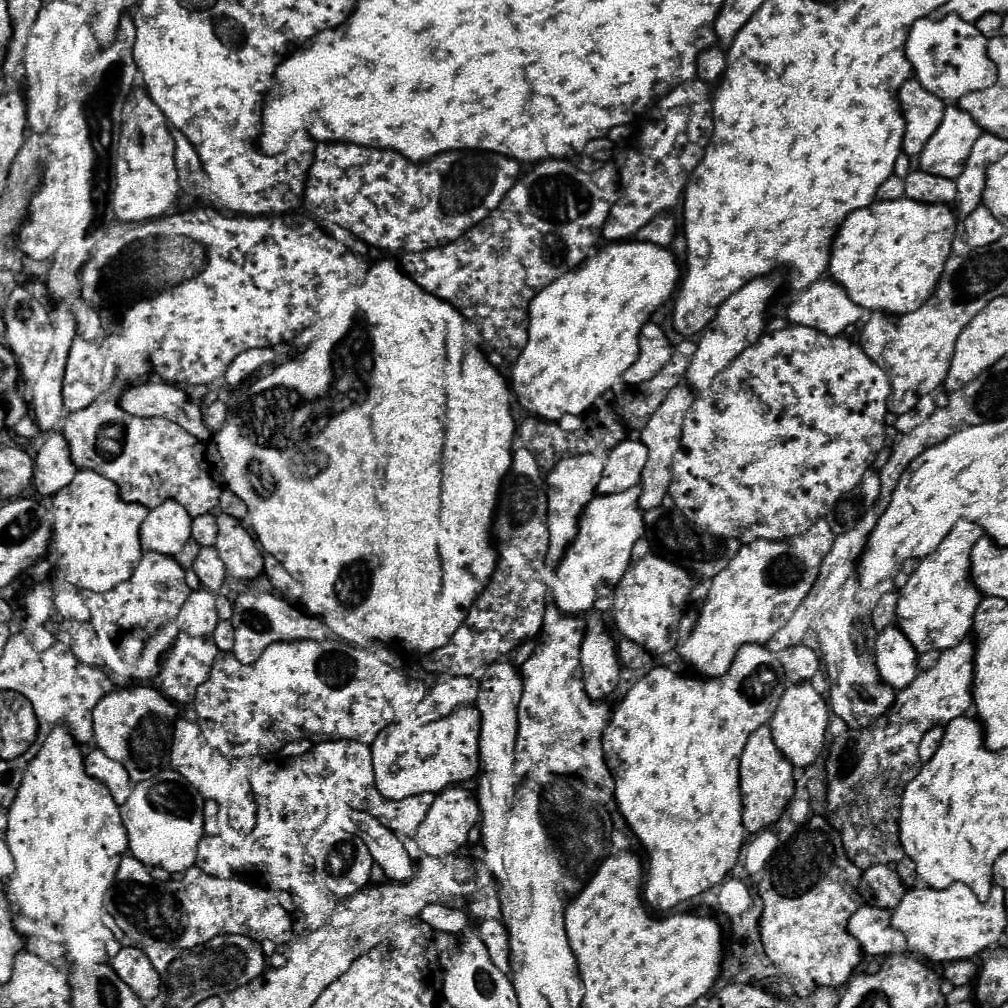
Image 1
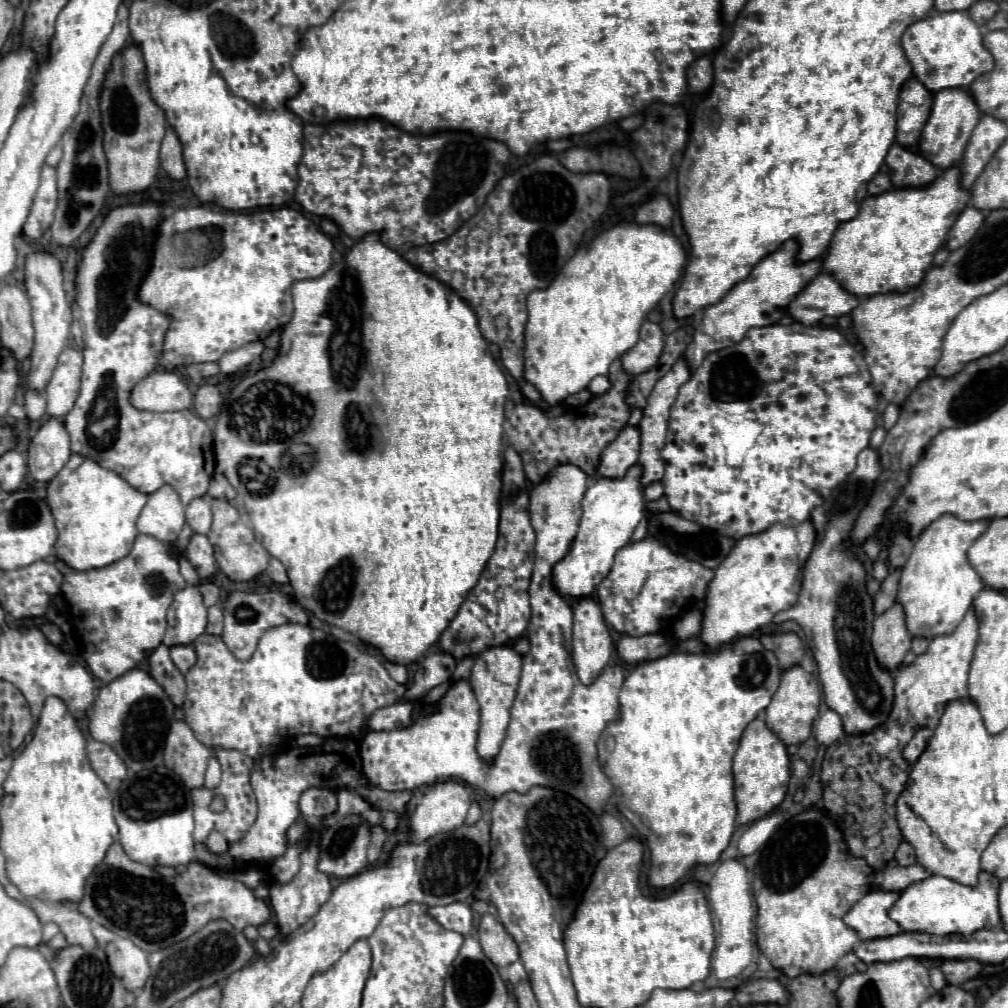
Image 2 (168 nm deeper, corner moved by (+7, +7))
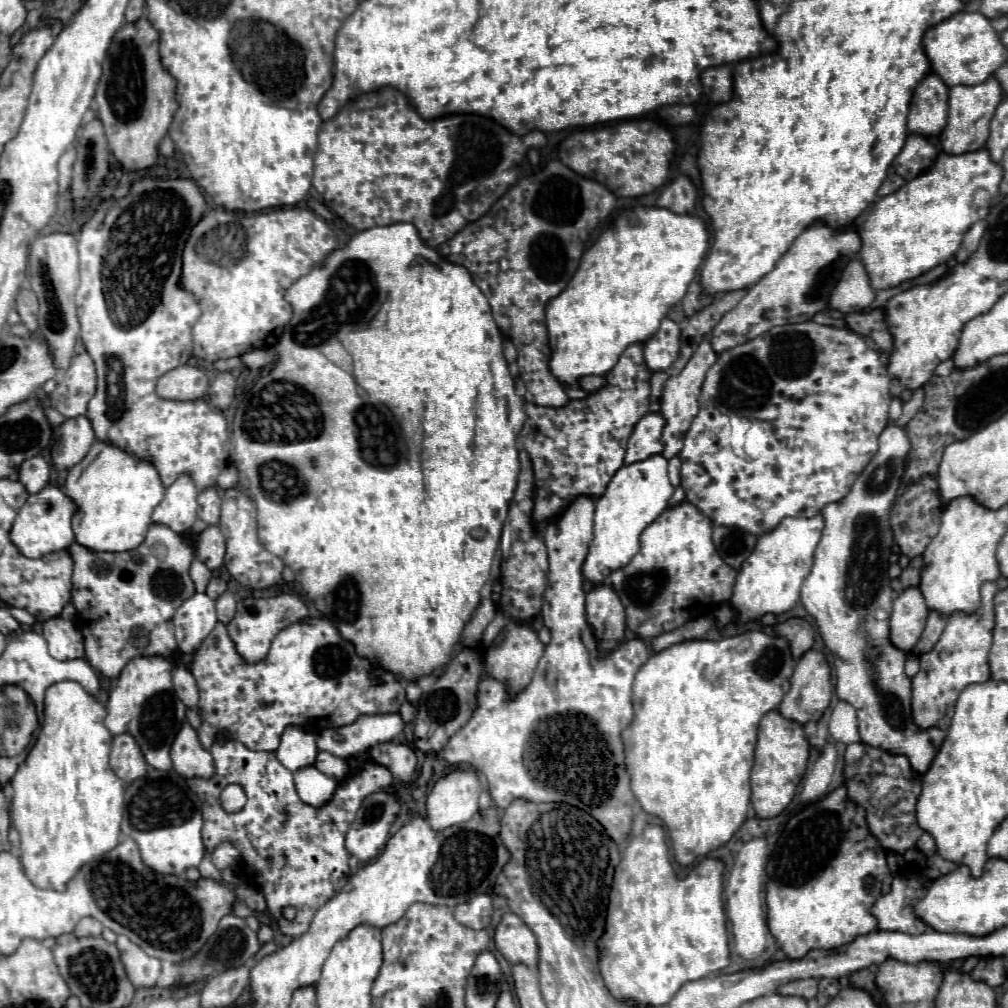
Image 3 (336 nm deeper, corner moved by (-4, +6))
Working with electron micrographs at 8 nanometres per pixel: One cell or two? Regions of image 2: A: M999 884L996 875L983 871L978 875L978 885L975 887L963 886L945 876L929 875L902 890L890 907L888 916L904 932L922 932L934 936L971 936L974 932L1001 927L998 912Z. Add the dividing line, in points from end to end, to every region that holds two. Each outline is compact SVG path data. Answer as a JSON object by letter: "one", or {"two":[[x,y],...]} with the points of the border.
{"A":"one"}

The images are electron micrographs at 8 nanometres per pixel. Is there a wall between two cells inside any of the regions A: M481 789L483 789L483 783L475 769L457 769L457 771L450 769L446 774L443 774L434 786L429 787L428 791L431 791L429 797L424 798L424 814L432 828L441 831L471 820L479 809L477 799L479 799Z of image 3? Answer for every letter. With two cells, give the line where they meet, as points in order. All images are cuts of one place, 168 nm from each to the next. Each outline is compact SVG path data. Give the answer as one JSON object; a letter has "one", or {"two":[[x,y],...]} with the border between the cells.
{"A":"one"}

